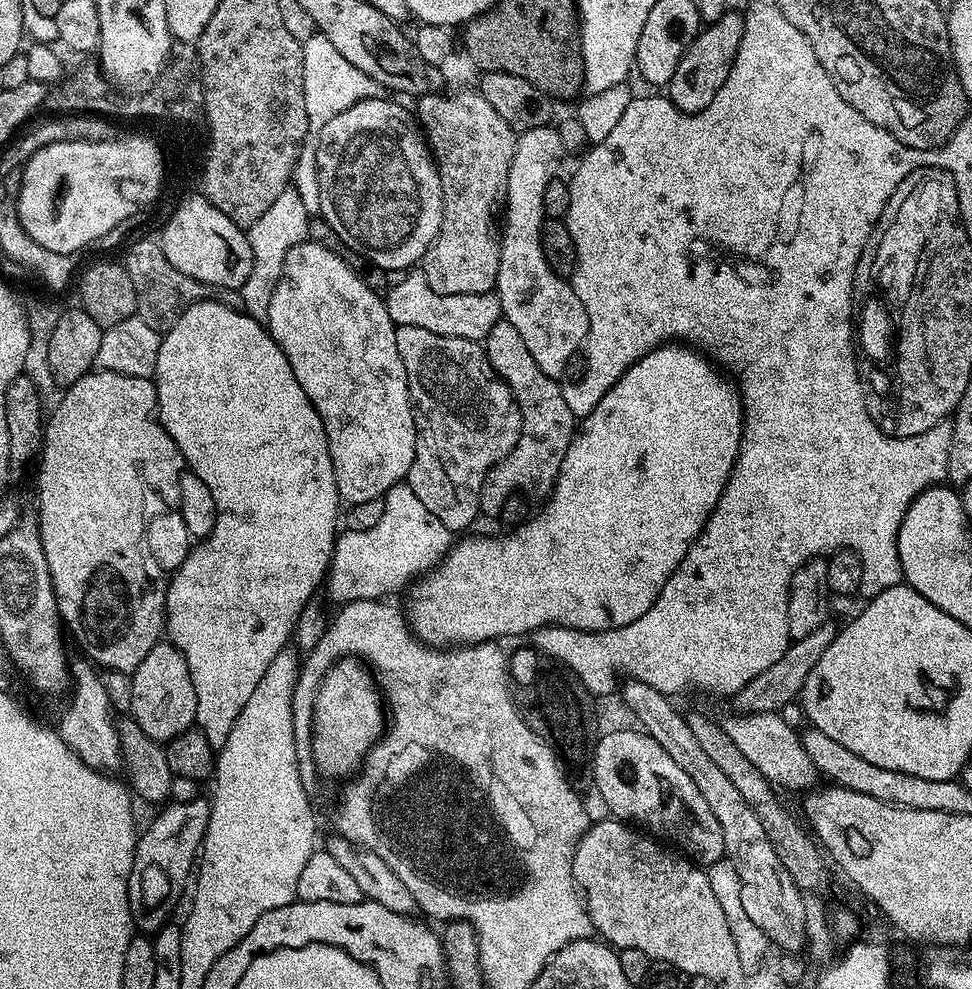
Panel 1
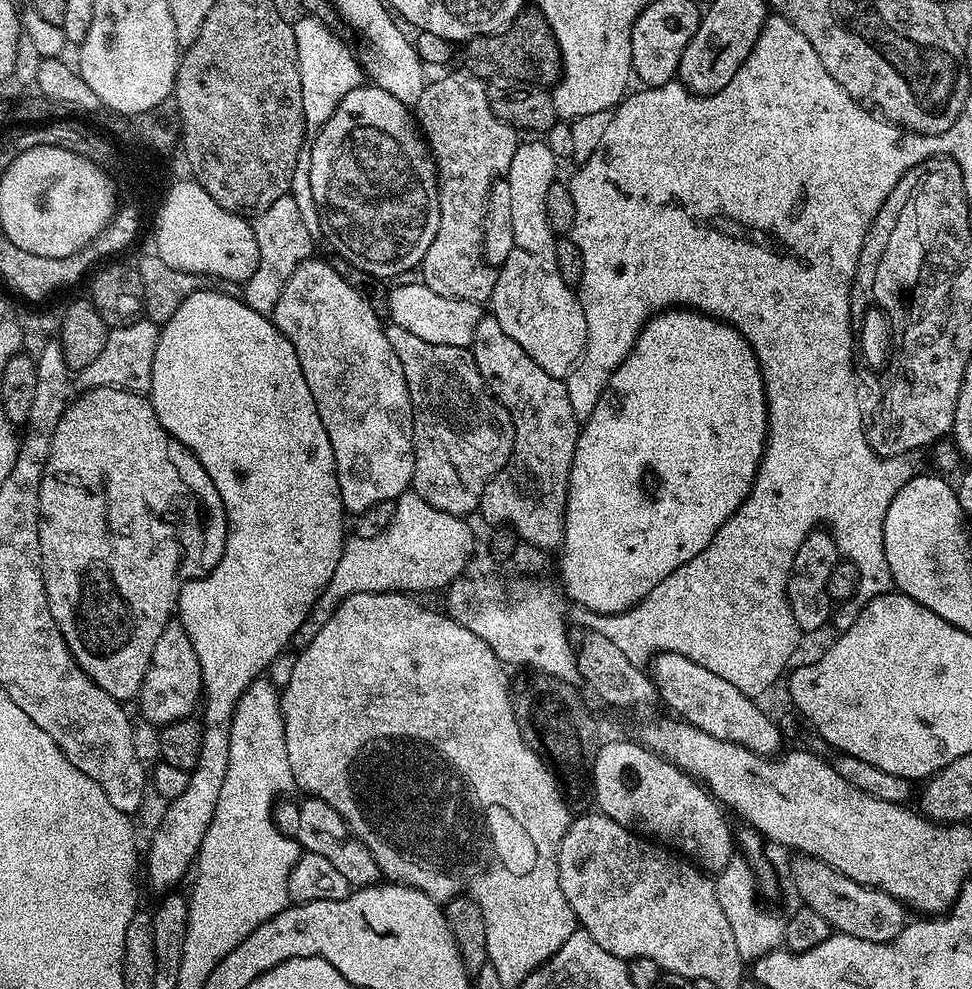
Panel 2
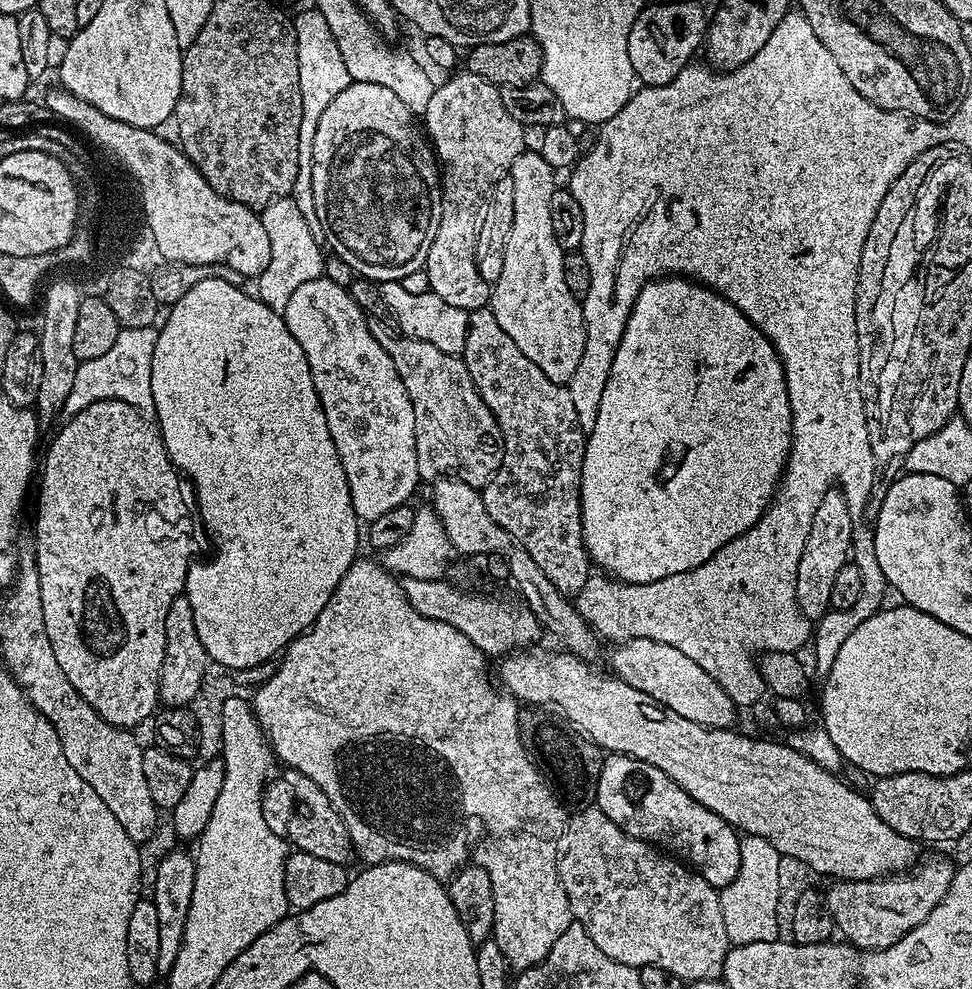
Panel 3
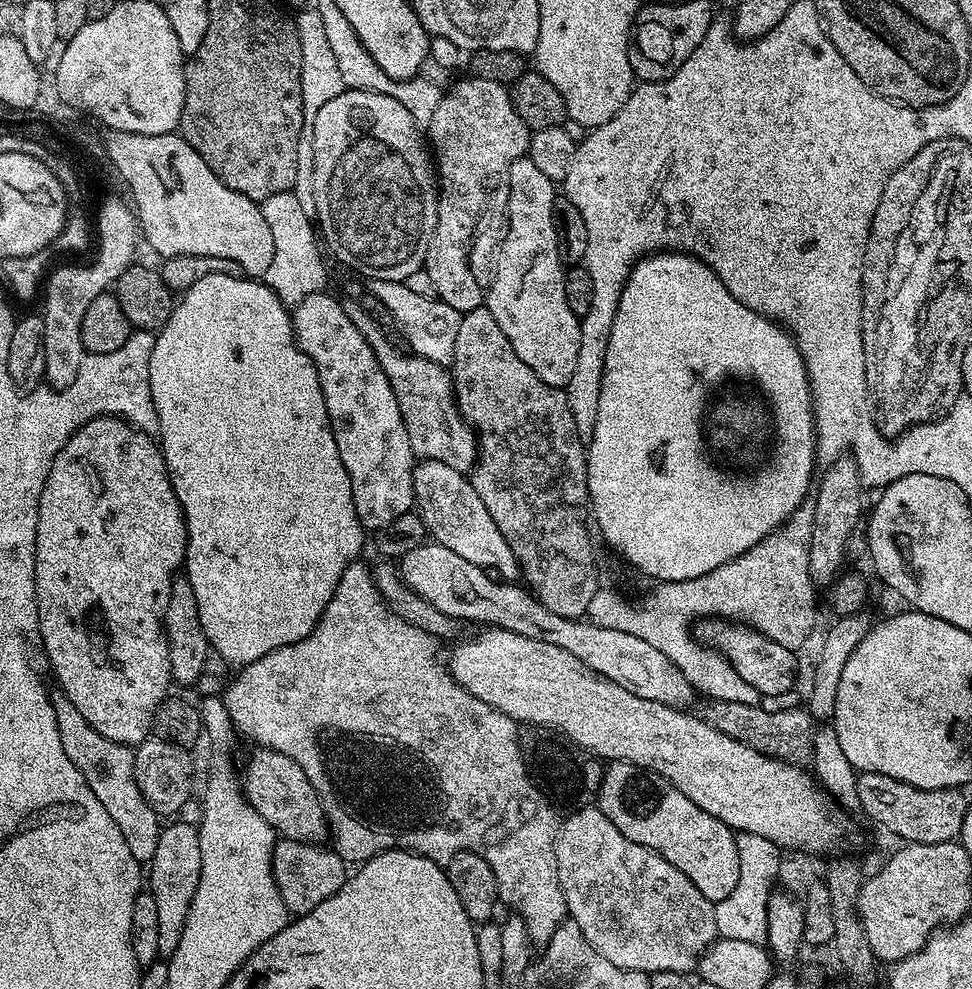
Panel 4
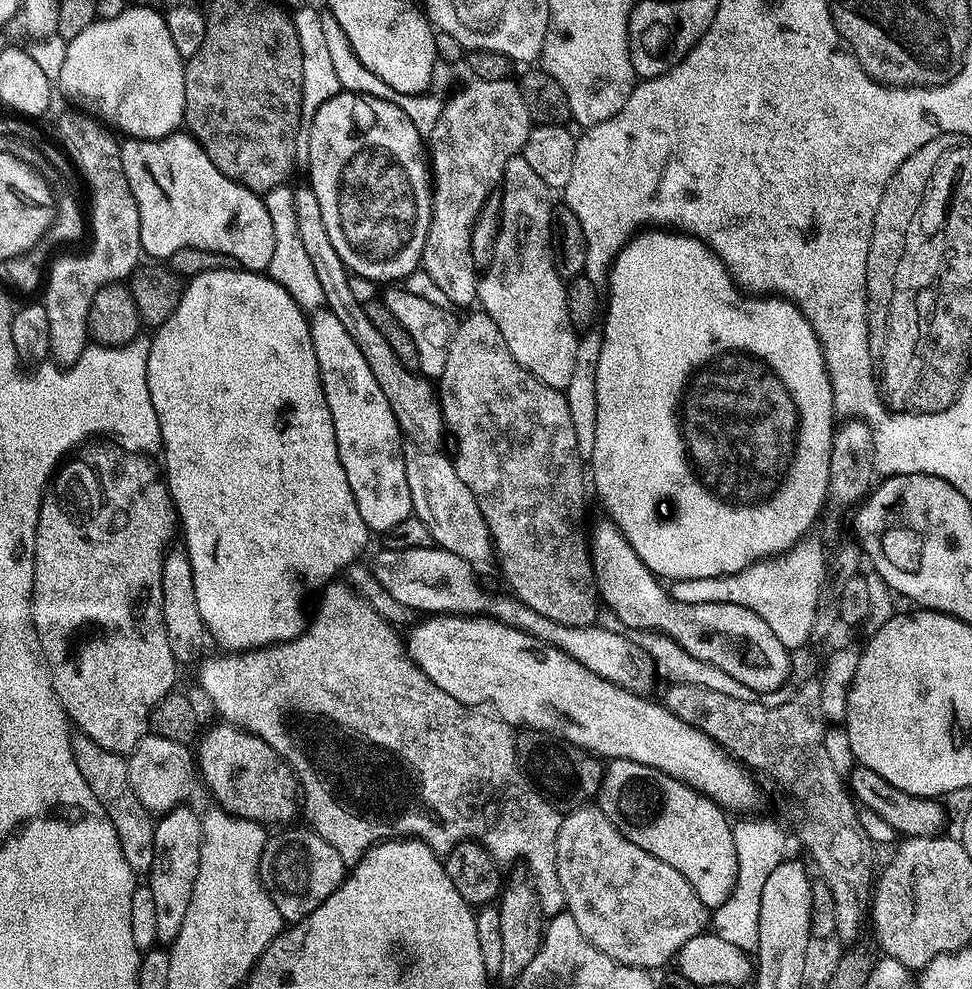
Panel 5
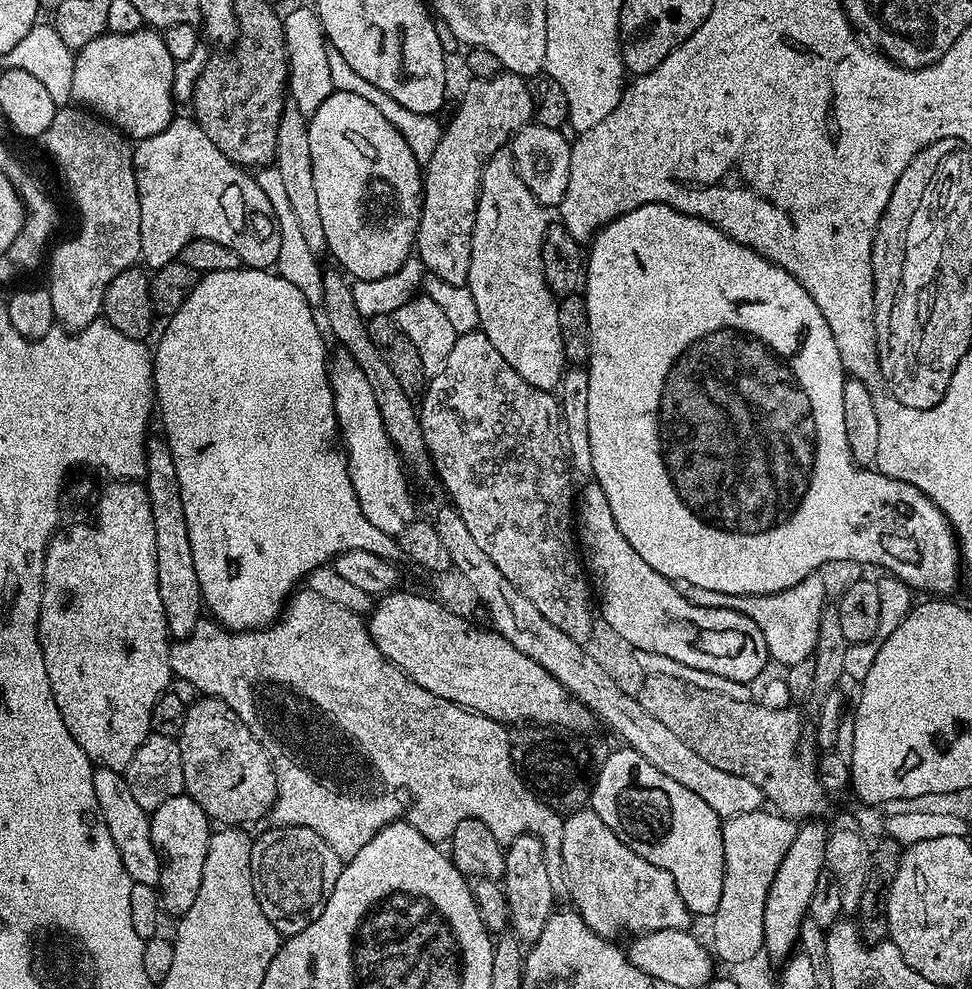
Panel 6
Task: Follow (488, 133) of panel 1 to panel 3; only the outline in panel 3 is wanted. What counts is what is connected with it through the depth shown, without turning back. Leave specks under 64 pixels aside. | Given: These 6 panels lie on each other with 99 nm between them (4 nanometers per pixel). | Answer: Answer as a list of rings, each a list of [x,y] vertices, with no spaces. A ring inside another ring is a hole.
[[[460,71],[434,90],[422,113],[422,124],[442,177],[438,234],[434,234],[434,242],[430,242],[430,254],[426,254],[422,271],[428,279],[427,291],[442,298],[442,302],[469,313],[489,307],[492,298],[489,281],[484,281],[476,265],[484,203],[492,187],[511,173],[514,158],[526,151],[526,128],[502,106],[497,85],[486,82],[486,78],[478,78],[473,72]]]

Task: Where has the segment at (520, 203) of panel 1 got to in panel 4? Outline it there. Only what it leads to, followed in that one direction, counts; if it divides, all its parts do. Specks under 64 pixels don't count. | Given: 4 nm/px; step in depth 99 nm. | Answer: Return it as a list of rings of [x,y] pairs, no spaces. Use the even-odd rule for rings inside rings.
[[[521,158],[512,163],[506,177],[508,184],[508,233],[500,244],[500,253],[496,256],[496,273],[492,276],[492,285],[486,288],[486,306],[490,314],[502,326],[502,334],[510,338],[510,346],[514,346],[514,354],[542,378],[555,388],[564,388],[570,382],[570,374],[574,374],[574,366],[578,363],[578,346],[580,345],[581,317],[570,310],[570,302],[566,302],[566,286],[564,285],[565,265],[558,254],[558,242],[554,234],[554,218],[552,207],[558,199],[557,185],[534,162]]]

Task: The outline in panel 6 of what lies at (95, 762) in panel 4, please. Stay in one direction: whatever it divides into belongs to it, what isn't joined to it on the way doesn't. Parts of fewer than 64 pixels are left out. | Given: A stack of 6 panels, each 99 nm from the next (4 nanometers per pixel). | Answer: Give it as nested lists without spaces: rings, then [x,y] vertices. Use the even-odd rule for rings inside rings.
[[[97,767],[92,773],[92,781],[94,798],[98,798],[102,818],[106,818],[106,830],[110,830],[110,838],[114,838],[114,846],[118,849],[118,858],[122,858],[122,866],[126,866],[126,874],[130,874],[133,884],[156,888],[160,883],[160,859],[150,838],[149,809],[134,802],[134,794],[130,794],[130,786],[121,773]]]

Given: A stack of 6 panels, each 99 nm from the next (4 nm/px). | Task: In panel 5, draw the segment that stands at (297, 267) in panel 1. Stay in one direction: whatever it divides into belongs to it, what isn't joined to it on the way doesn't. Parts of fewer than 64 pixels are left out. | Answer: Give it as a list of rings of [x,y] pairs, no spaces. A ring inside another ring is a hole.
[[[321,310],[311,313],[310,323],[314,358],[318,358],[330,418],[334,418],[334,438],[338,442],[342,470],[346,470],[346,482],[350,482],[362,522],[366,522],[373,533],[386,534],[390,526],[398,526],[402,518],[413,515],[410,486],[406,486],[404,444],[394,410],[390,410],[386,394],[382,394],[370,365],[362,358],[362,350],[358,350],[354,338],[346,334],[342,322],[338,322],[332,312]]]

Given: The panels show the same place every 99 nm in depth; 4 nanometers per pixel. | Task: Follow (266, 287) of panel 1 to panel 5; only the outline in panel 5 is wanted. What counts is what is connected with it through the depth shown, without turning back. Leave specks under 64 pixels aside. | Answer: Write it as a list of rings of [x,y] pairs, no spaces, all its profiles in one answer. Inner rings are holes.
[[[287,183],[279,184],[274,190],[263,193],[262,199],[270,214],[270,222],[274,226],[274,258],[270,258],[267,275],[274,282],[278,282],[278,286],[282,286],[282,290],[286,290],[290,298],[294,298],[294,302],[305,314],[321,311],[325,307],[322,286],[318,283],[314,266],[302,246],[302,238],[298,238],[298,222],[294,219],[292,188]]]

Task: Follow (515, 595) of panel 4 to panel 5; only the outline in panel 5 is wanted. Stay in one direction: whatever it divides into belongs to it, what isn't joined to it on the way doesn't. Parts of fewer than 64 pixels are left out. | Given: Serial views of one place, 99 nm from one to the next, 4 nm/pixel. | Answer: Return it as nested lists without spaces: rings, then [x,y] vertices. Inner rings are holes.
[[[433,546],[418,550],[394,550],[385,547],[370,564],[373,579],[380,583],[382,590],[390,598],[402,602],[402,606],[412,609],[416,614],[451,614],[454,616],[479,616],[487,613],[493,620],[501,620],[511,628],[521,628],[546,644],[554,644],[563,649],[586,670],[598,674],[603,680],[609,680],[619,688],[626,688],[637,694],[648,694],[654,681],[654,665],[651,659],[641,652],[632,639],[620,632],[611,632],[603,626],[574,628],[550,622],[542,618],[530,606],[513,598],[511,595],[488,596],[488,592],[476,581],[473,565],[467,560],[458,558],[458,554]],[[424,612],[424,613],[420,613]]]

